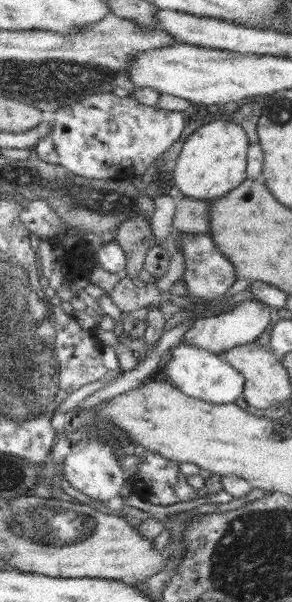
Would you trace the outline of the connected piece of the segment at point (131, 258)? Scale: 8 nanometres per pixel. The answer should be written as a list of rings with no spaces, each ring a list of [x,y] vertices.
[[[145,216],[131,218],[117,227],[116,243],[125,248],[128,264],[125,273],[138,283],[137,276],[143,270],[147,252],[157,245],[157,238],[151,230],[151,224]]]

